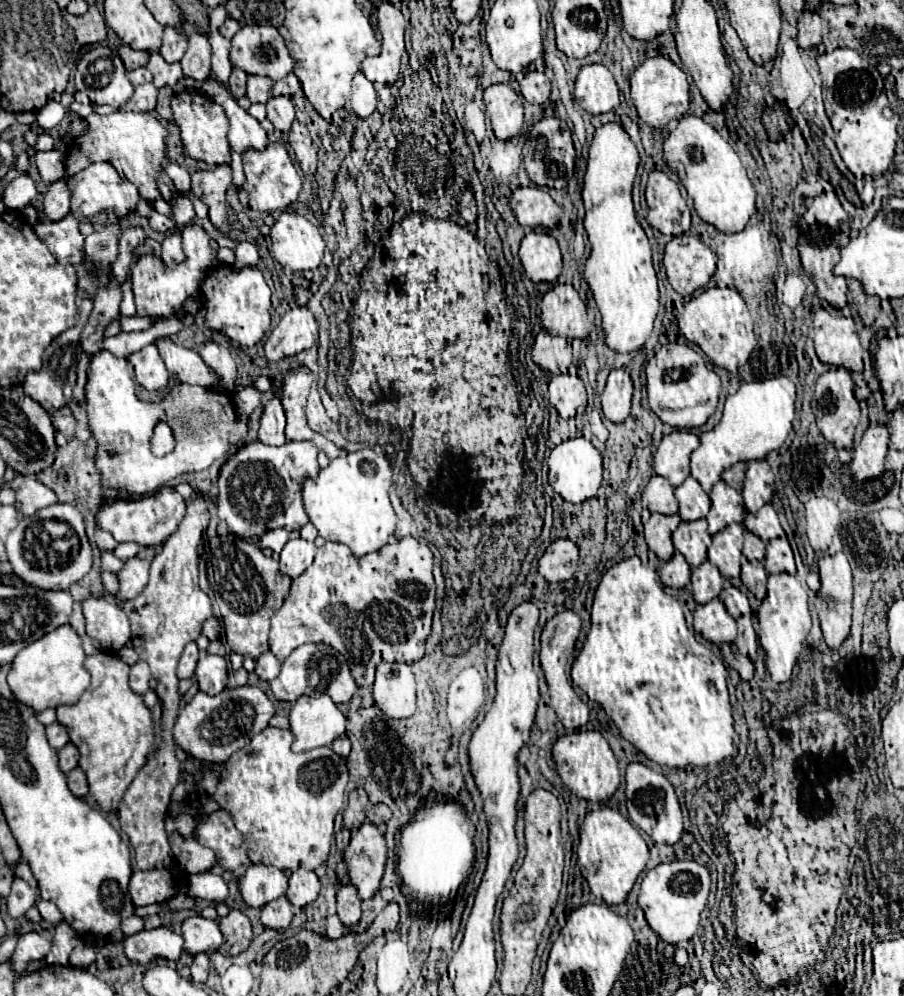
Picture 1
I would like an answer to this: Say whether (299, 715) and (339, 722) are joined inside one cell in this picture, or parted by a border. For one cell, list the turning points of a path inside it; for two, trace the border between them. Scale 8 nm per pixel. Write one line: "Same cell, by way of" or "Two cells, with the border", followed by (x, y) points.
Same cell, by way of (313, 725)

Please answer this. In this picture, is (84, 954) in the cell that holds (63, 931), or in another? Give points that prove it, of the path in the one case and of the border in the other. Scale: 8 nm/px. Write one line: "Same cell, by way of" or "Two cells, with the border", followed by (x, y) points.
Two cells, with the border (69, 965), (69, 957), (72, 951), (83, 941)

